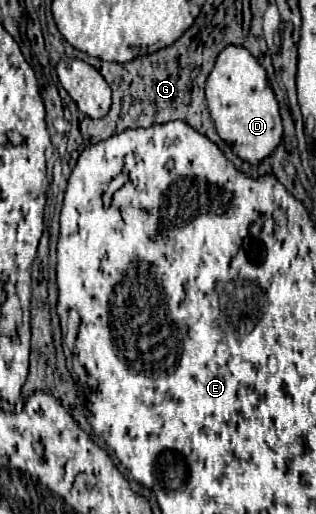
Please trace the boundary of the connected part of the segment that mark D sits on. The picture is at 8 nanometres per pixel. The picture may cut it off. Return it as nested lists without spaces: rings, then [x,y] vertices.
[[[226,46],[206,82],[206,100],[216,132],[246,162],[258,164],[280,144],[282,120],[278,100],[268,84],[264,66],[242,46]]]

